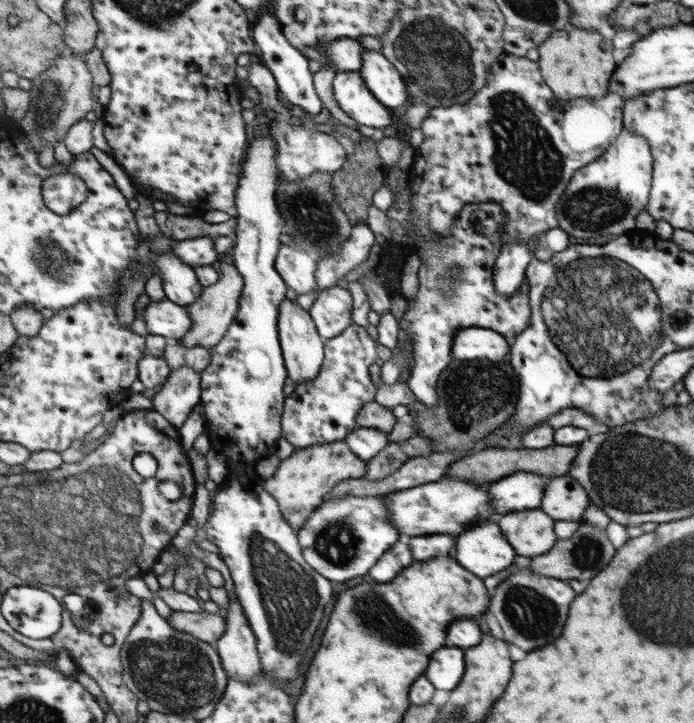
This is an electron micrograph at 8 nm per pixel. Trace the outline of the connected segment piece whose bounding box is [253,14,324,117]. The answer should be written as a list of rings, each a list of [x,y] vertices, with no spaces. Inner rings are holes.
[[[262,14],[260,17],[255,17],[253,28],[255,44],[260,46],[262,62],[274,76],[277,87],[283,92],[284,97],[304,117],[319,114],[324,104],[313,86],[313,74],[309,71],[308,56],[300,53],[287,42],[281,30],[281,23],[274,16]]]

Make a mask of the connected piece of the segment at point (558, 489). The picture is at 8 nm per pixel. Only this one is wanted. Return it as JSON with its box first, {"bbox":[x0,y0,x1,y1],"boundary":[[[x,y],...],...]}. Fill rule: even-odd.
{"bbox":[539,474,591,522],"boundary":[[[569,474],[551,477],[550,482],[546,484],[548,486],[544,494],[548,494],[548,498],[544,498],[544,506],[539,510],[548,512],[548,516],[556,521],[579,522],[582,520],[587,508],[591,506],[590,496],[583,485]]]}

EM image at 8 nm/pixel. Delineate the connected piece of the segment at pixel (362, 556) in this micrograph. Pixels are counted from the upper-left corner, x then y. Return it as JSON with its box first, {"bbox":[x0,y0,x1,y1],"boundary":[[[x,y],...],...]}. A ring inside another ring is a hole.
{"bbox":[298,495,400,582],"boundary":[[[384,495],[348,496],[322,504],[298,530],[299,544],[307,564],[312,564],[316,572],[324,572],[328,580],[336,582],[368,574],[372,564],[399,541],[400,530],[391,524],[386,501]]]}

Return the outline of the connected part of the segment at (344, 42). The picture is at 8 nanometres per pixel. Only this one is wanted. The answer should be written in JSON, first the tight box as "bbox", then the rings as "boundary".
{"bbox":[322,38,365,72],"boundary":[[[348,38],[333,41],[322,49],[328,57],[330,67],[337,72],[360,71],[363,68],[365,48],[358,40]]]}

